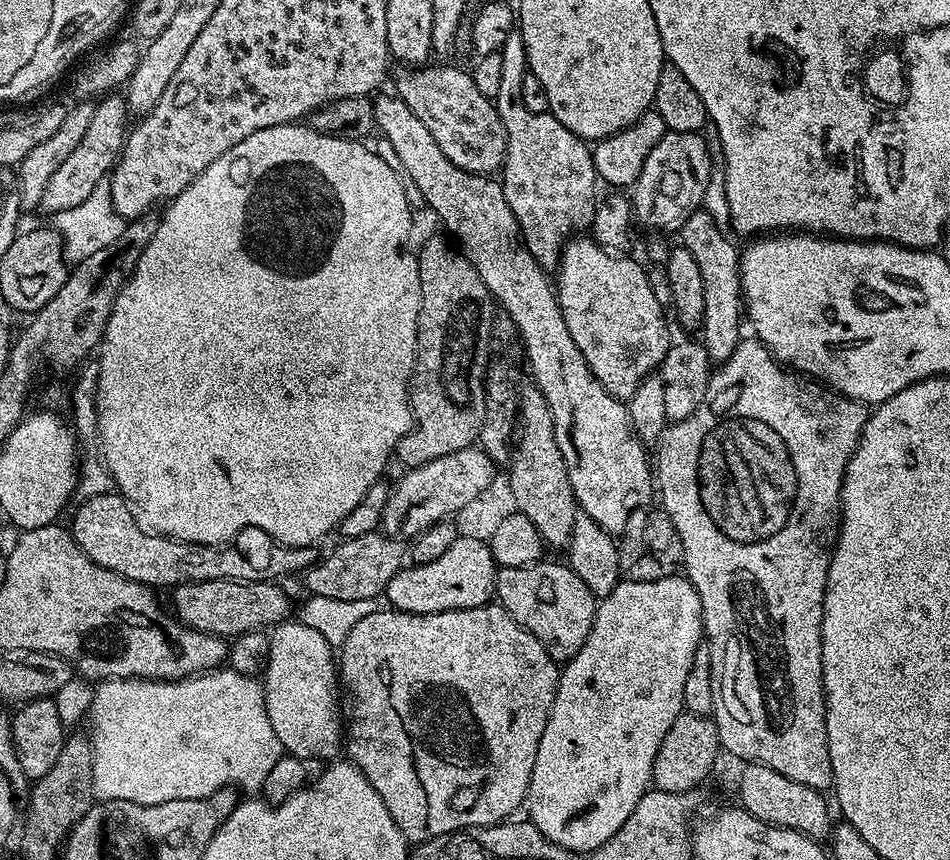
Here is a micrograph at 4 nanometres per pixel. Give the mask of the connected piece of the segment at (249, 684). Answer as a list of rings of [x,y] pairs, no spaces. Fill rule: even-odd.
[[[227,666],[184,680],[99,681],[86,720],[92,723],[92,791],[97,801],[161,804],[186,798],[204,800],[229,786],[256,794],[263,789],[274,762],[286,752],[270,724],[261,681]]]

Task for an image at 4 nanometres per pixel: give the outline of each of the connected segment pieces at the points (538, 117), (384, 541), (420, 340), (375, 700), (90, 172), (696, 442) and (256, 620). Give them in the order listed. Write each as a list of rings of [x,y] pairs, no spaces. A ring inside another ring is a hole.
[[[519,31],[511,32],[500,51],[502,83],[494,101],[502,126],[506,130],[508,149],[504,155],[502,183],[506,202],[514,210],[520,237],[530,250],[538,267],[552,270],[569,239],[575,237],[591,221],[598,203],[594,158],[589,141],[575,136],[551,112],[534,114],[522,106],[522,78],[528,72],[528,59]]]
[[[383,531],[367,532],[353,540],[344,538],[328,557],[317,559],[303,573],[302,579],[311,595],[336,598],[343,601],[383,597],[388,590],[390,578],[400,571],[406,560],[406,548],[399,539],[384,535]],[[405,556],[405,560],[404,560]]]
[[[440,236],[430,237],[418,248],[420,313],[416,331],[416,363],[410,381],[412,427],[398,442],[394,453],[395,459],[400,459],[405,469],[417,468],[426,462],[434,462],[434,458],[473,447],[480,439],[482,414],[486,414],[484,374],[490,363],[488,347],[492,344],[494,301],[478,270],[474,270],[464,253],[451,239]]]
[[[489,602],[481,608],[459,608],[449,612],[434,614],[410,614],[395,610],[379,610],[367,614],[347,634],[346,640],[338,648],[338,680],[342,685],[343,731],[346,733],[346,752],[351,763],[356,764],[366,774],[370,786],[378,790],[390,818],[407,836],[409,841],[433,840],[436,836],[448,836],[452,832],[463,832],[470,828],[488,828],[491,824],[503,824],[513,814],[521,811],[525,803],[530,778],[534,770],[534,758],[538,754],[538,742],[542,742],[542,730],[546,730],[548,715],[552,713],[552,703],[558,690],[560,668],[557,661],[550,658],[546,646],[527,632],[499,603]]]
[[[108,94],[95,101],[86,134],[78,141],[78,146],[74,146],[74,151],[66,157],[66,162],[62,162],[58,170],[54,170],[50,182],[46,182],[46,190],[42,190],[39,206],[41,213],[55,214],[62,210],[74,210],[74,206],[79,206],[81,202],[86,202],[86,198],[90,198],[94,186],[105,183],[124,148],[124,116],[126,117],[126,100],[123,95]]]
[[[755,338],[741,339],[740,345],[730,354],[728,360],[719,365],[720,372],[713,371],[708,377],[708,389],[706,398],[690,414],[690,418],[677,420],[669,423],[663,431],[663,436],[658,441],[657,452],[654,452],[654,476],[658,481],[658,500],[661,500],[662,510],[672,520],[674,526],[681,536],[681,546],[683,548],[682,568],[686,573],[688,580],[698,590],[698,598],[702,602],[702,618],[704,620],[704,635],[710,642],[712,651],[712,685],[714,686],[714,698],[716,699],[716,711],[714,719],[720,747],[725,753],[729,752],[732,756],[737,756],[740,762],[751,762],[754,764],[765,764],[770,766],[770,770],[778,770],[778,774],[786,774],[786,778],[794,778],[794,782],[802,782],[802,786],[810,786],[817,790],[828,790],[832,788],[832,767],[830,766],[830,746],[828,745],[828,735],[826,734],[826,706],[824,705],[824,675],[822,674],[822,618],[824,617],[824,595],[826,594],[826,578],[830,570],[832,561],[832,549],[836,546],[836,538],[840,534],[840,518],[842,515],[842,505],[840,502],[840,491],[844,485],[844,471],[848,469],[850,458],[860,441],[860,435],[864,429],[864,423],[867,422],[870,415],[869,409],[856,400],[850,399],[849,396],[842,396],[832,391],[831,388],[820,383],[819,380],[813,380],[795,370],[789,370],[779,360],[772,357],[768,347],[760,343]]]
[[[207,580],[178,584],[170,592],[171,611],[189,628],[212,636],[235,638],[244,632],[264,630],[289,619],[292,604],[278,585],[267,580]]]

